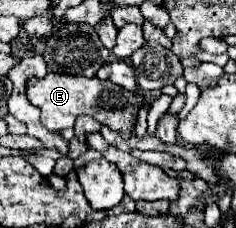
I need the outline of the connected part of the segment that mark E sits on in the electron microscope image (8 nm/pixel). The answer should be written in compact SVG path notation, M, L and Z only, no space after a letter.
M49 72L45 78L29 78L27 82L27 100L41 110L41 124L47 130L65 130L73 128L75 118L87 114L97 122L109 126L111 130L119 132L123 138L129 138L135 126L135 114L145 104L143 94L131 94L125 88L109 80L99 80L97 76L67 76Z

